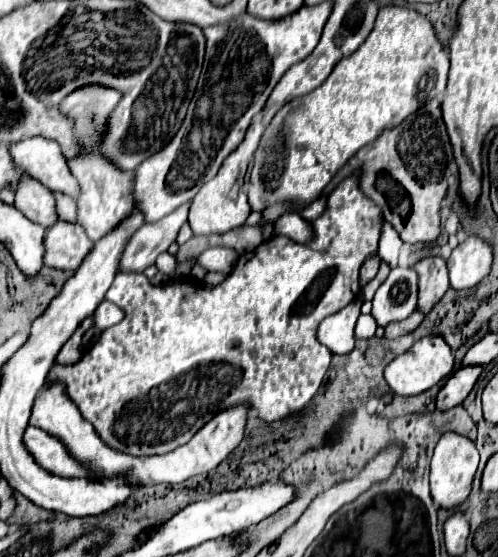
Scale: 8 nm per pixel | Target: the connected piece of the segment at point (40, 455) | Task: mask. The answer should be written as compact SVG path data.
M28 426L24 434L24 444L34 460L56 476L78 478L90 474L86 472L86 464L78 464L78 460L74 460L74 456L66 452L66 446L56 436L50 436L44 430Z

